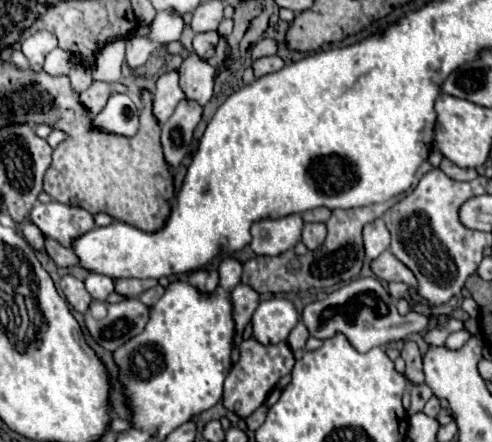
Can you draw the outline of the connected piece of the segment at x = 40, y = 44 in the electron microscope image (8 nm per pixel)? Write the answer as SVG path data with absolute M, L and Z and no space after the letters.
M36 32L22 42L22 52L34 70L42 70L46 54L56 48L56 36L52 32Z

